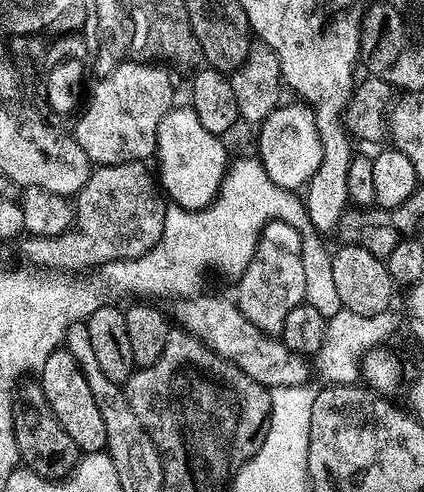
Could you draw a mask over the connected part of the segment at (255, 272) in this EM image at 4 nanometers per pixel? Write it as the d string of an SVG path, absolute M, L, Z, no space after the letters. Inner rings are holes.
M272 220L263 230L254 250L254 258L250 258L250 266L241 274L235 285L234 299L237 307L250 322L269 337L279 337L286 324L287 315L299 304L305 303L306 294L306 270L302 266L302 254L300 253L300 235L294 226L290 226L281 220Z

